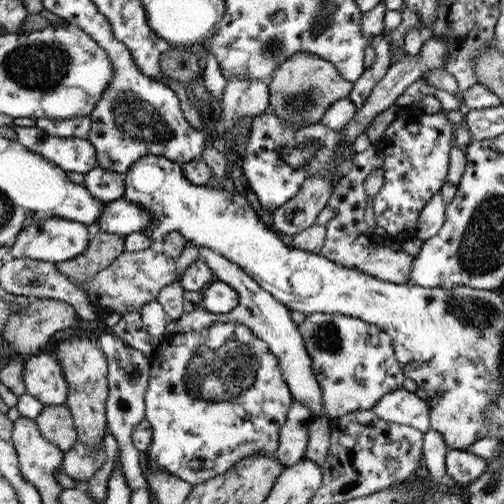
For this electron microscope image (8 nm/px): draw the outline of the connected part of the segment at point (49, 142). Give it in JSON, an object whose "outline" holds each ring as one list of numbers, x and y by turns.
{"outline":[[13,125,17,141,28,150,40,154,68,172,86,174,98,167,96,149,87,138,57,137,44,132,36,125,20,127]]}

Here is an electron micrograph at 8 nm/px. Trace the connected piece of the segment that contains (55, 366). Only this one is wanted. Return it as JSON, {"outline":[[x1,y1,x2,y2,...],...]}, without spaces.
{"outline":[[34,354,26,358,22,376,26,393,36,397,42,404,65,404,68,381,60,363,52,354]]}

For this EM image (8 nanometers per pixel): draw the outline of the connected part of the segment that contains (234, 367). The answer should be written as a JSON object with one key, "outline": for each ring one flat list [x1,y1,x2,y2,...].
{"outline":[[210,318,210,321,213,320,214,326,208,326,204,330,190,330,184,334,163,336,162,340,159,340,157,349,150,356,151,375,145,392,145,420,149,423,153,433,149,451,151,465,177,476,192,486,201,484,214,475,226,473,226,470,233,468,240,460,248,456,255,456,256,454,274,455,279,446,280,430,286,423,288,409,290,409,293,401,291,392,278,366,278,359,269,349,267,342,258,338,246,324,219,322,217,318]]}

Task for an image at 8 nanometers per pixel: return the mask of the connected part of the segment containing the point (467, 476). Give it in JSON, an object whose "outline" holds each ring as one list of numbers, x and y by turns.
{"outline":[[450,449,446,458,446,476,450,484,470,484,485,472,487,462,484,458,470,452]]}

